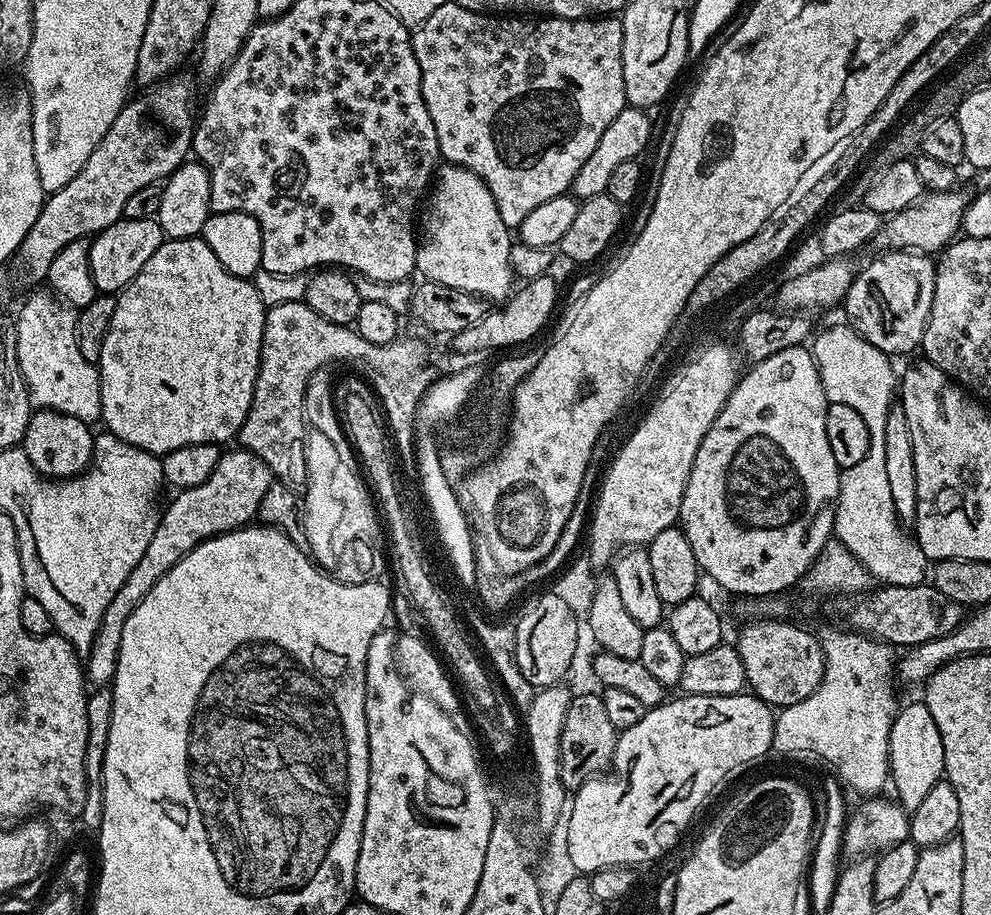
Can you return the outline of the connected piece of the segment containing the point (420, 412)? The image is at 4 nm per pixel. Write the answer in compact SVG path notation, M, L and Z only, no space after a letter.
M470 364L448 376L437 377L422 396L417 408L415 426L415 465L416 474L420 476L420 486L425 500L430 506L430 514L436 526L438 538L448 554L451 566L457 578L466 586L476 580L476 552L470 520L456 496L457 491L444 477L441 466L441 451L433 435L436 428L452 421L465 406L470 394L481 387L487 376L486 366Z

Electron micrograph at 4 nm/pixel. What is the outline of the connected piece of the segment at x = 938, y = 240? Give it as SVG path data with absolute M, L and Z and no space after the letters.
M960 190L950 192L928 192L920 201L906 210L893 212L883 221L875 243L884 250L915 250L925 254L936 254L957 239L964 223L964 211L968 208L969 197Z

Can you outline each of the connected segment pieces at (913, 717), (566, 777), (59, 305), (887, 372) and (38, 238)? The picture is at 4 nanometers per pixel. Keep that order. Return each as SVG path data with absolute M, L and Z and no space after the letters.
M921 701L901 707L891 726L890 746L888 747L891 762L890 782L896 790L897 803L907 813L918 810L919 804L926 798L927 791L943 779L945 755L938 726L930 715L930 710Z
M584 692L573 695L560 739L560 780L565 789L581 788L587 780L599 776L611 765L618 730L606 714L603 695Z
M43 290L44 292L36 292L24 305L20 308L20 313L15 313L14 319L16 322L16 337L18 338L18 366L22 370L22 378L28 387L28 397L31 398L33 405L37 409L49 408L55 412L62 414L70 414L74 418L78 418L82 423L89 426L95 425L102 417L102 394L100 393L100 370L93 361L88 360L80 349L80 343L76 337L76 312L63 300L57 298L51 291Z
M841 322L819 332L811 341L810 351L816 360L822 390L829 404L851 406L866 421L866 430L870 430L870 450L866 450L866 458L862 458L858 466L850 466L840 473L835 539L846 546L846 550L850 550L850 554L854 554L854 558L858 558L860 565L868 571L869 577L881 585L925 583L930 561L922 554L915 539L904 533L907 531L897 520L894 498L890 498L890 485L886 479L886 414L890 414L890 406L898 396L898 372L888 361L891 360L889 353L866 342L866 338L858 335L856 329L847 323Z
M180 72L151 87L145 91L148 93L144 96L125 103L118 118L111 124L102 142L90 154L82 170L62 190L51 193L45 199L44 206L30 228L29 234L26 234L26 238L19 244L10 261L10 274L14 282L16 280L22 286L43 283L47 279L50 263L59 250L76 239L90 238L112 225L114 221L121 219L126 202L132 194L150 184L167 179L174 169L183 164L187 159L186 154L189 155L191 151L194 131L194 112L192 116L190 106L193 90L191 78L186 72Z

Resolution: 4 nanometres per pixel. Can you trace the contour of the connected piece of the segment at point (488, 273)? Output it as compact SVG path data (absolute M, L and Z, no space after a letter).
M441 167L427 197L427 204L428 209L425 212L423 209L422 219L418 224L416 272L423 279L442 282L442 286L450 286L454 290L472 292L489 302L508 300L514 291L514 277L510 266L510 246L514 242L514 236L506 222L502 222L502 214L498 214L494 194L490 194L486 182L482 182L482 178L478 178L478 174L474 174L469 168Z

